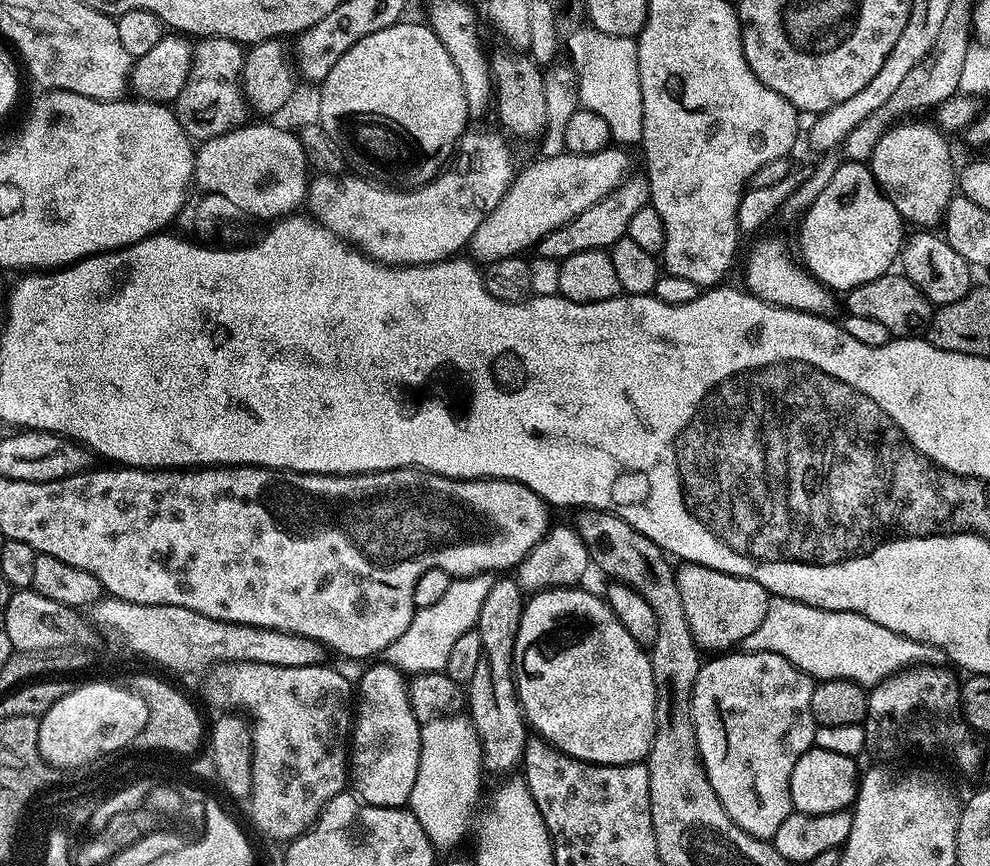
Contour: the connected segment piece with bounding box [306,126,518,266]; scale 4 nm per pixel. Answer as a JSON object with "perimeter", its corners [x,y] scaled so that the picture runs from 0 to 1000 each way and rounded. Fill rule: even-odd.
{"perimeter":[[[480,145],[470,148],[465,157],[463,174],[452,193],[440,202],[440,207],[432,209],[431,212],[413,216],[411,219],[385,215],[364,201],[320,202],[311,217],[310,239],[315,239],[314,248],[333,267],[342,269],[384,305],[437,305],[460,297],[464,286],[474,285],[479,266],[483,266],[495,242],[499,242],[499,238],[507,233],[523,200],[523,191],[521,192],[521,185],[517,181],[517,171],[513,167],[514,158],[508,151],[505,152]]]}

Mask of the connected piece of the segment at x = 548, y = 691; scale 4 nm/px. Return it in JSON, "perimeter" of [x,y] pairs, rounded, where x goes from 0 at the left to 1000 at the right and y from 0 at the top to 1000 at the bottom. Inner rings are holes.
{"perimeter":[[[590,677],[556,678],[534,687],[530,692],[527,711],[523,718],[517,769],[521,783],[521,804],[525,808],[525,819],[529,821],[530,833],[540,849],[559,859],[565,868],[571,868],[573,873],[579,873],[597,882],[645,882],[654,879],[663,842],[663,789],[659,777],[659,759],[647,748],[644,741],[640,741],[640,737],[636,737],[632,723],[624,718],[620,704],[616,704],[609,687],[602,685],[601,688],[600,685],[593,684]]]}

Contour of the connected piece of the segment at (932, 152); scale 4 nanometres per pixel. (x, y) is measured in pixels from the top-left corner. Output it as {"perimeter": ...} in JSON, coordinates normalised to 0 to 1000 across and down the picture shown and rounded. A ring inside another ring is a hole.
{"perimeter":[[[909,141],[898,148],[883,169],[879,193],[885,214],[903,233],[907,247],[918,260],[937,266],[948,260],[958,234],[968,222],[968,194],[962,191],[959,158],[948,147]],[[945,259],[945,260],[941,260]]]}

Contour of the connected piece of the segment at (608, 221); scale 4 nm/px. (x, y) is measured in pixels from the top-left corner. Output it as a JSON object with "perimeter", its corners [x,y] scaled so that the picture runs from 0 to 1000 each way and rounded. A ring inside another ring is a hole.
{"perimeter":[[[637,202],[629,212],[620,218],[612,229],[600,233],[596,242],[584,247],[575,259],[564,266],[556,266],[539,285],[540,294],[557,300],[568,301],[576,298],[576,293],[588,293],[588,289],[617,288],[628,274],[634,270],[636,252],[644,247],[644,242],[656,239],[655,209],[649,202]]]}

